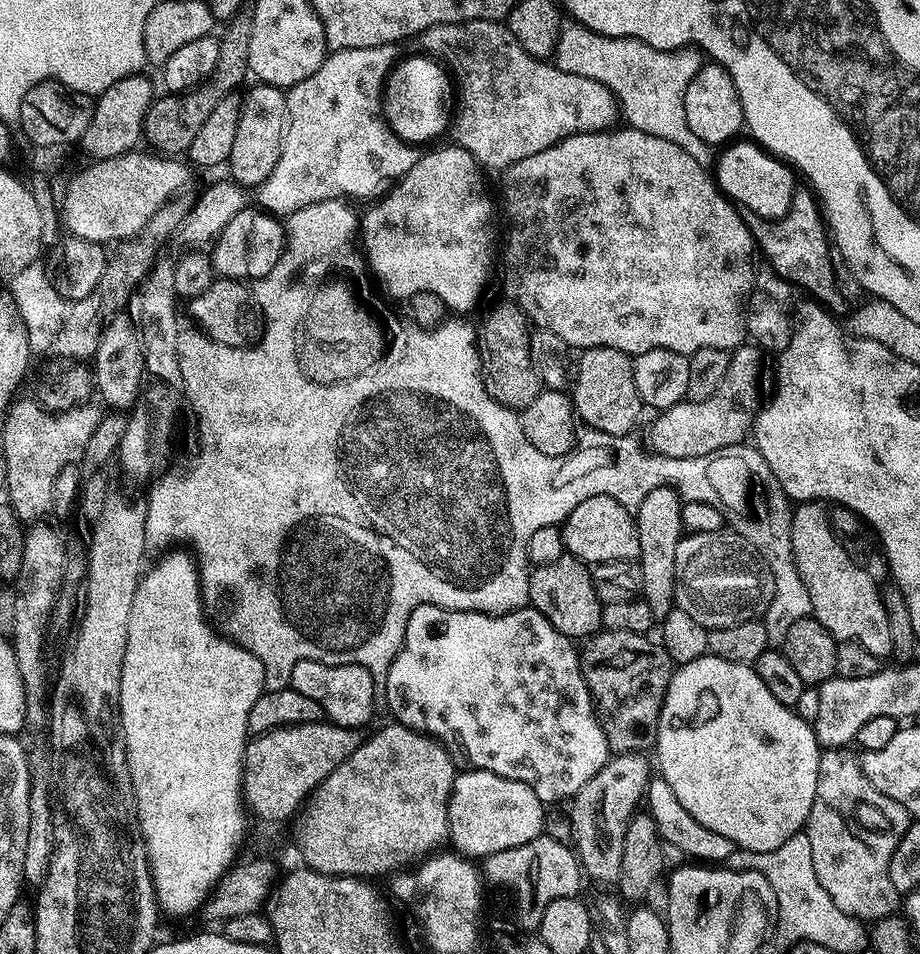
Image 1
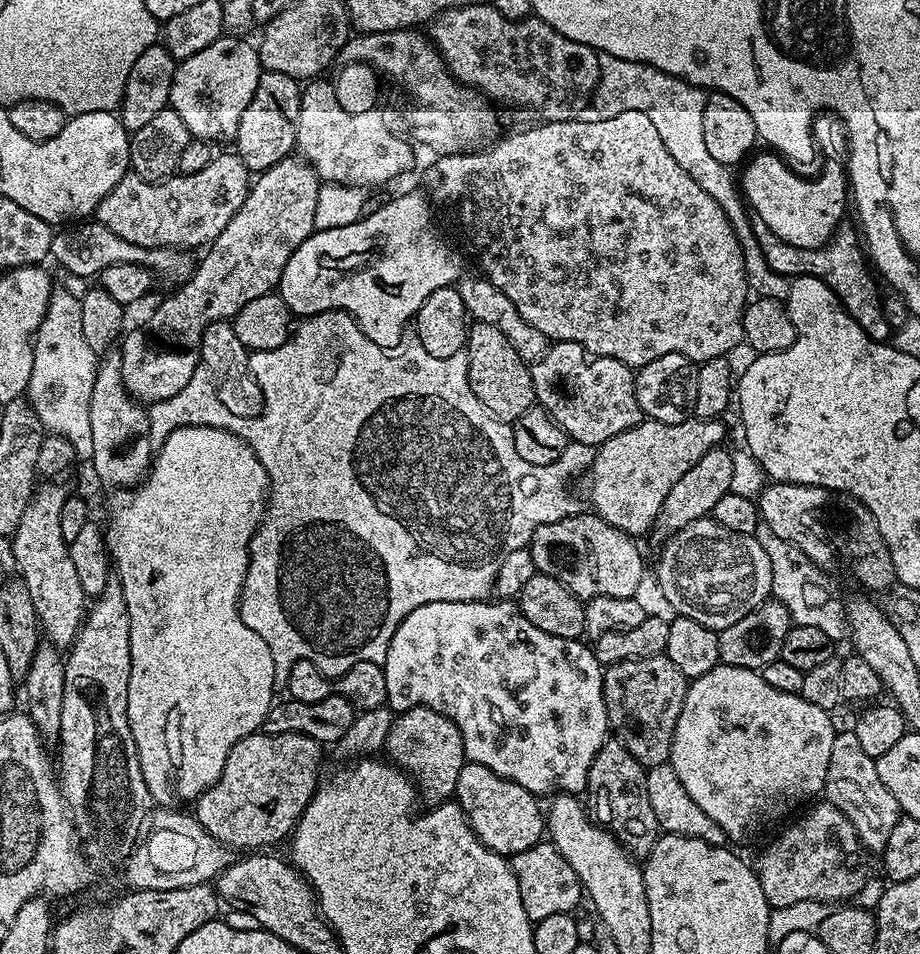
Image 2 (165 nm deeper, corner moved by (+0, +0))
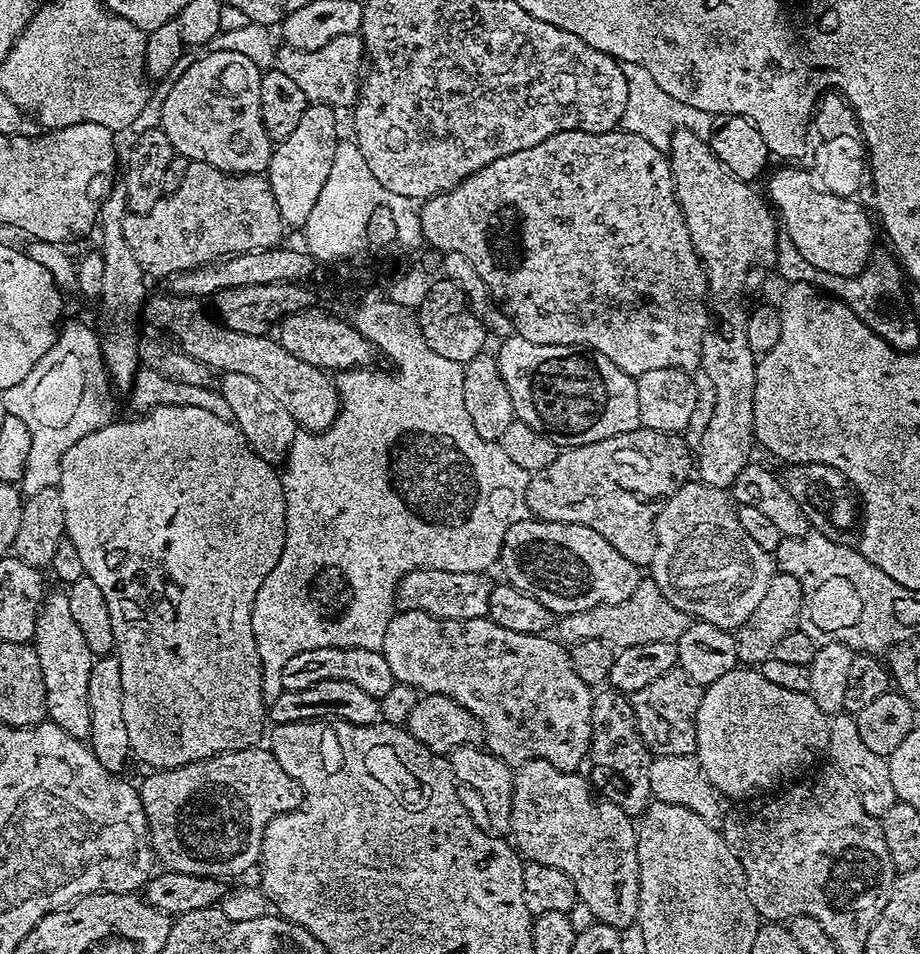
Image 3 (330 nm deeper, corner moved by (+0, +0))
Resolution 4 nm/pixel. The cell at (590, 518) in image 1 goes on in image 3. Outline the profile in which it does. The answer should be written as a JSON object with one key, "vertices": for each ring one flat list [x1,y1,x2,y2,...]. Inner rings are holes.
{"vertices":[[525,518,510,526,500,560,508,575,507,583,538,598,538,602,561,617,594,606,626,602,642,579,641,569,630,558,622,558,598,530,535,518]]}

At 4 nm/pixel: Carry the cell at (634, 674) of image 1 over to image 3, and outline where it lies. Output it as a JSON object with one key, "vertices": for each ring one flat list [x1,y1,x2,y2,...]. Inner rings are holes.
{"vertices":[[678,666,662,674,662,678,654,678,650,686,631,693,632,709,649,752,656,756,696,755,696,719,703,697,701,685,694,683]]}

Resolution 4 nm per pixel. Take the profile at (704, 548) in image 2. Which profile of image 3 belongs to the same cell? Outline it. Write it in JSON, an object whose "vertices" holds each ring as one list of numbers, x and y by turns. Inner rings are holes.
{"vertices":[[699,482,686,483,656,516,656,549,650,579,689,618,705,620,719,628,739,628,762,602,773,575,773,553,762,550,742,530,736,508,721,489]]}

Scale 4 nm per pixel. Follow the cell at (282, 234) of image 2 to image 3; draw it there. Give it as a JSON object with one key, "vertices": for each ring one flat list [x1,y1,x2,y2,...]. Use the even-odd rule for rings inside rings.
{"vertices":[[309,103,308,109,304,111,298,122,298,127,294,130,294,134,290,134,275,145,272,161,268,164,266,179,268,185,272,187,272,193,277,198,292,196,293,202,301,208,301,213,307,214,311,210,314,202,318,202,318,194,322,194,322,186,326,186,326,177,330,174,330,165,334,163,334,152,338,143,336,116,338,116,337,109,330,104]]}

